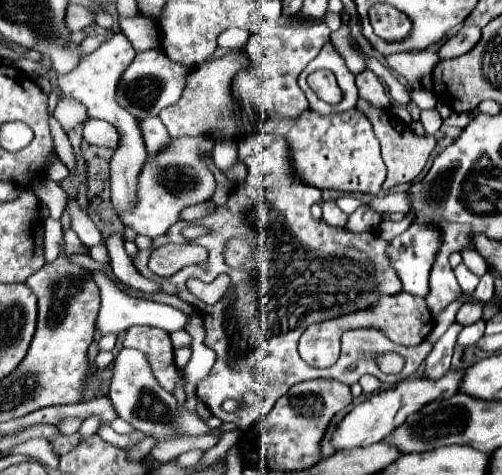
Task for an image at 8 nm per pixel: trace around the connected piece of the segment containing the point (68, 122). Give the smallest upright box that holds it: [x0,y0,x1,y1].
[54,97,88,131]

